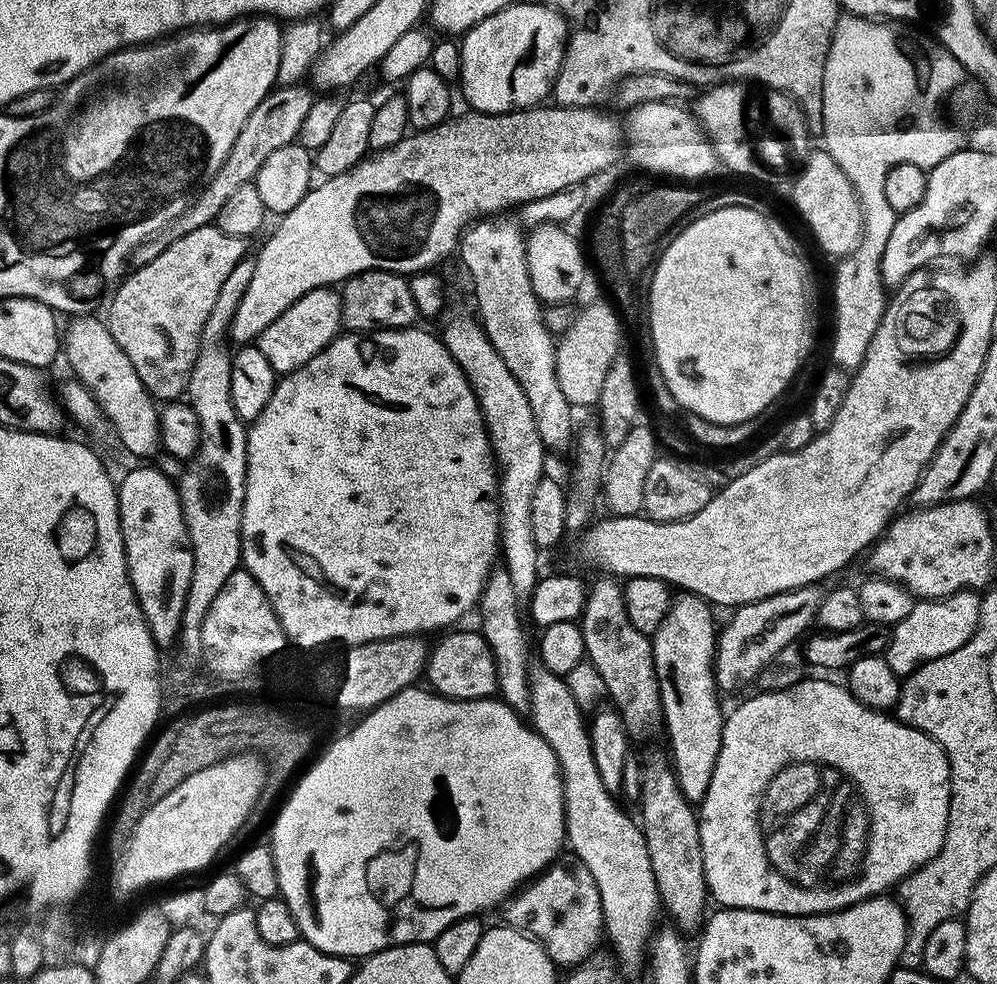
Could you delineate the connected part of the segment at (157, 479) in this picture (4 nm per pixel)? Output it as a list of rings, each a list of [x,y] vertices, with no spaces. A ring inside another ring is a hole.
[[[156,466],[136,468],[133,472],[125,474],[124,481],[119,481],[118,495],[120,497],[122,538],[128,559],[128,577],[132,580],[140,609],[157,645],[175,645],[180,634],[182,610],[186,606],[186,594],[190,586],[190,574],[193,566],[192,546],[188,542],[188,527],[182,514],[177,485],[166,474],[160,472]]]

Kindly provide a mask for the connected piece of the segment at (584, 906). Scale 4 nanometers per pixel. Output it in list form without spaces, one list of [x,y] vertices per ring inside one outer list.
[[[575,858],[557,859],[539,876],[523,885],[503,905],[503,923],[510,928],[526,929],[529,936],[548,951],[557,966],[575,966],[593,955],[605,935],[606,925],[602,914],[602,898],[594,882],[594,874]]]

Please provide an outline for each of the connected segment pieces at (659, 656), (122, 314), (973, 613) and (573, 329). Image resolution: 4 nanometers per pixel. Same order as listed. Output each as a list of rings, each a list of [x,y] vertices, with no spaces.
[[[680,594],[673,599],[672,609],[662,626],[651,637],[654,666],[664,711],[663,729],[668,730],[668,744],[672,747],[670,763],[678,786],[689,802],[704,799],[714,774],[718,750],[722,746],[722,730],[726,719],[716,701],[718,689],[714,665],[718,623],[712,617],[713,605],[700,596]]]
[[[211,224],[180,237],[167,247],[158,258],[137,267],[117,285],[106,315],[106,323],[120,348],[138,372],[143,386],[160,402],[177,401],[186,391],[188,375],[196,361],[202,343],[206,318],[214,308],[221,286],[231,270],[247,257],[246,238],[226,235]]]
[[[975,591],[956,592],[945,596],[943,600],[917,599],[910,614],[891,629],[892,640],[888,644],[886,659],[890,670],[901,678],[909,676],[915,668],[921,668],[926,662],[954,654],[976,633],[980,621],[981,597]]]
[[[607,301],[583,307],[574,323],[565,331],[556,345],[555,370],[562,394],[574,408],[597,405],[602,392],[603,379],[610,370],[610,364],[620,354],[622,330],[617,309]]]

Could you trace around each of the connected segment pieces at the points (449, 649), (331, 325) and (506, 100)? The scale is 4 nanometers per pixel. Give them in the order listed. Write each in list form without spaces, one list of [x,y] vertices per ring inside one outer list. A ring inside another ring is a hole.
[[[456,631],[441,635],[441,640],[431,645],[426,665],[427,687],[447,700],[487,700],[495,697],[498,692],[498,670],[486,638],[479,631]]]
[[[335,287],[315,288],[310,290],[290,310],[286,310],[266,330],[262,330],[258,341],[258,347],[262,354],[266,354],[266,362],[278,374],[287,374],[298,370],[314,354],[321,352],[333,338],[342,332],[342,302],[340,293]]]
[[[514,2],[509,8],[498,10],[498,14],[490,14],[490,18],[478,22],[478,26],[463,33],[462,43],[459,45],[461,70],[458,84],[464,87],[464,96],[472,107],[469,109],[480,114],[499,114],[528,110],[539,105],[543,101],[540,99],[553,91],[553,84],[564,60],[569,35],[567,20],[555,8],[547,8],[543,2]]]

